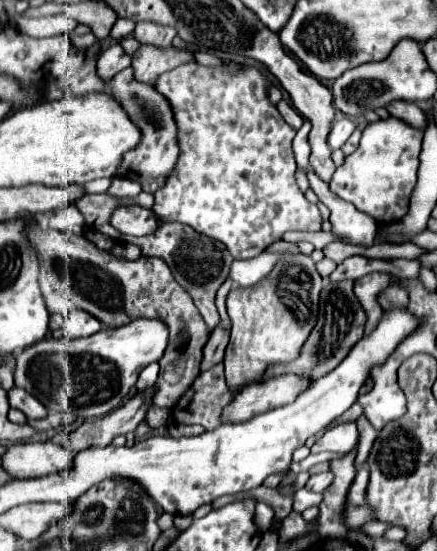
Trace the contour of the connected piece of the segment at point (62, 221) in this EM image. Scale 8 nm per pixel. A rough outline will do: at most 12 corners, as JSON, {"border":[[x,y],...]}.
{"border":[[65,205],[51,217],[51,227],[83,233],[83,215]]}

